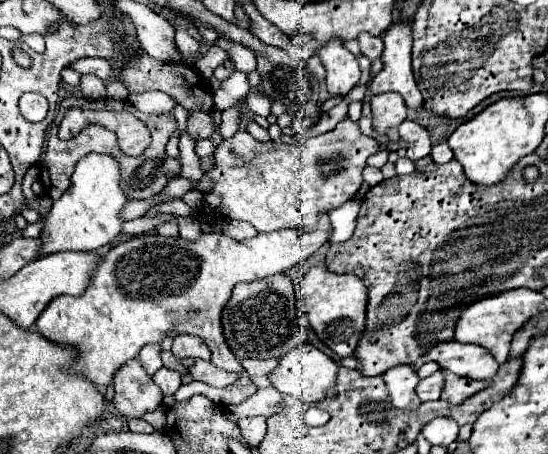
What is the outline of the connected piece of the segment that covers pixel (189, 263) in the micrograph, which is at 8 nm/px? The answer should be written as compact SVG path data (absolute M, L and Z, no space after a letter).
M320 216L314 230L290 228L268 234L260 232L244 242L228 238L222 232L202 234L196 242L164 238L160 234L136 236L116 244L106 256L102 256L100 268L94 272L92 282L82 296L54 298L38 316L36 328L46 340L72 346L76 352L76 364L68 368L68 374L84 376L98 388L112 386L114 370L134 358L142 346L162 342L170 334L196 334L212 350L212 362L228 372L238 372L240 378L222 389L211 389L211 386L193 381L182 385L174 394L175 399L183 401L202 394L220 406L238 404L252 396L256 386L222 336L220 312L232 296L232 288L238 282L252 282L280 274L304 262L328 242L328 234L330 220L328 216Z

